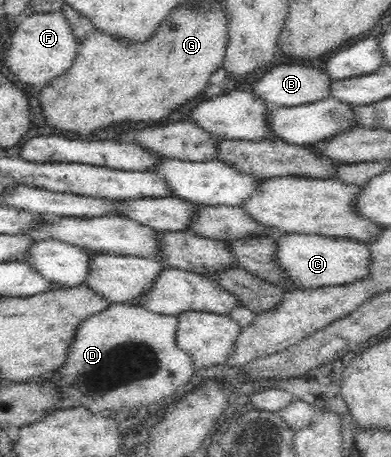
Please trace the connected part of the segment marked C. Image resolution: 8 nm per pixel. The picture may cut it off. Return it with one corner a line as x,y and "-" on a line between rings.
293,233
279,238
277,244
281,265
301,288
355,284
372,276
372,250
367,242
349,237

